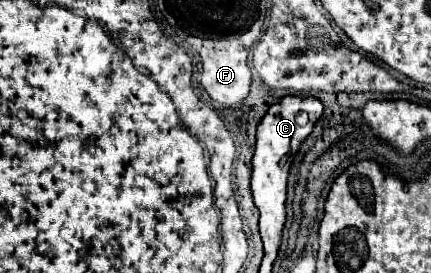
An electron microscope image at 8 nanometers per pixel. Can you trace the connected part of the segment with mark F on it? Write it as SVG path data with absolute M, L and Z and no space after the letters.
M258 24L258 26L254 26L248 32L242 32L238 36L228 36L228 38L220 38L220 40L190 38L192 48L202 58L202 66L204 66L202 86L210 94L210 98L214 102L220 102L224 106L236 108L248 96L250 82L252 82L252 74L250 74L250 68L248 68L248 50L252 48L252 44L258 38L258 34L262 32L262 24Z

